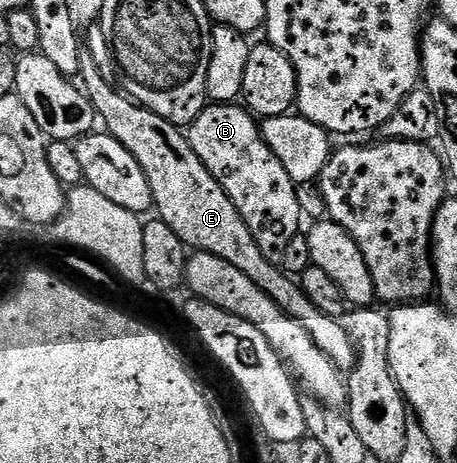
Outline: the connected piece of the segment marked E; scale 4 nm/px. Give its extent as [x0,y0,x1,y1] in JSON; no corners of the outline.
[79,45,357,373]

